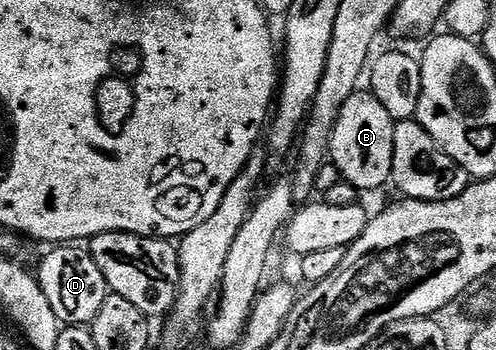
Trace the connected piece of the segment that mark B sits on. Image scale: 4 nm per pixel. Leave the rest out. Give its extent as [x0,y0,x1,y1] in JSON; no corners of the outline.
[330,93,396,192]

